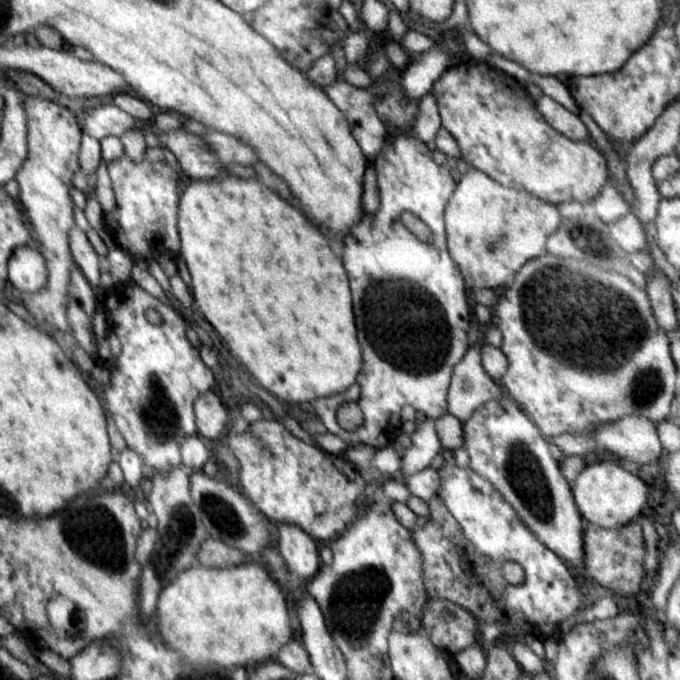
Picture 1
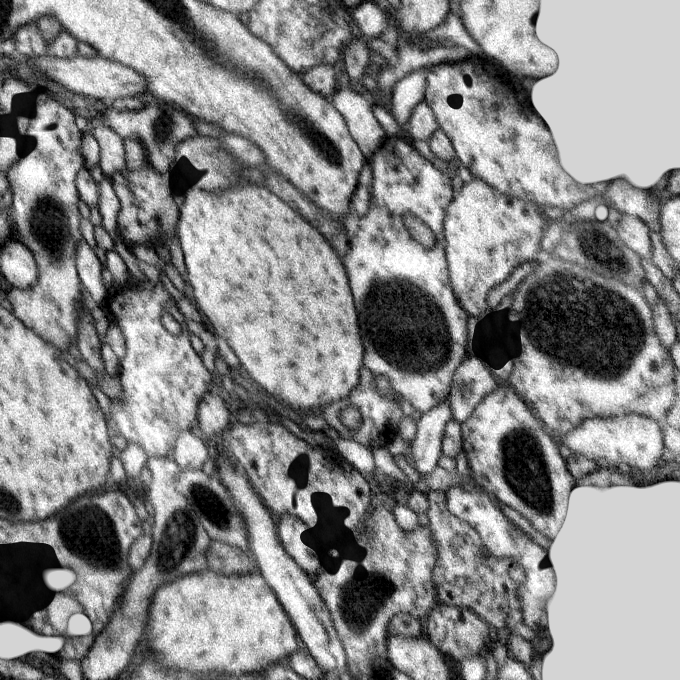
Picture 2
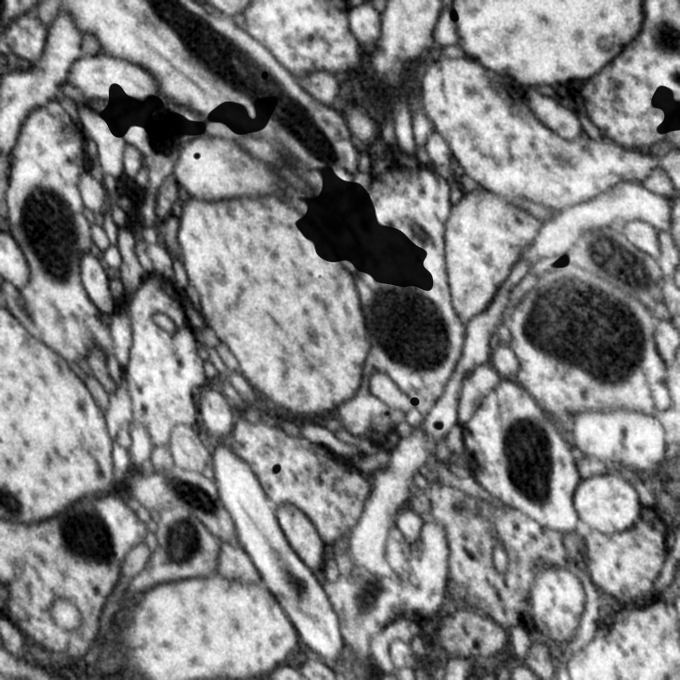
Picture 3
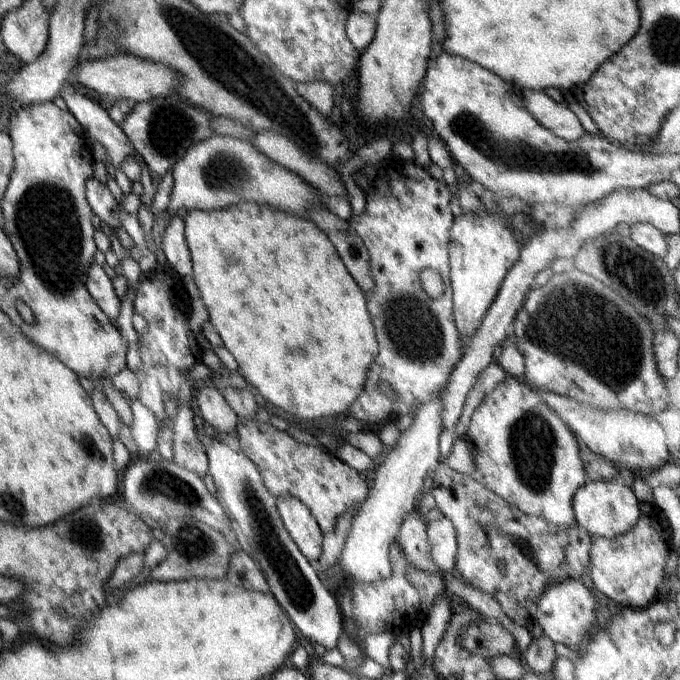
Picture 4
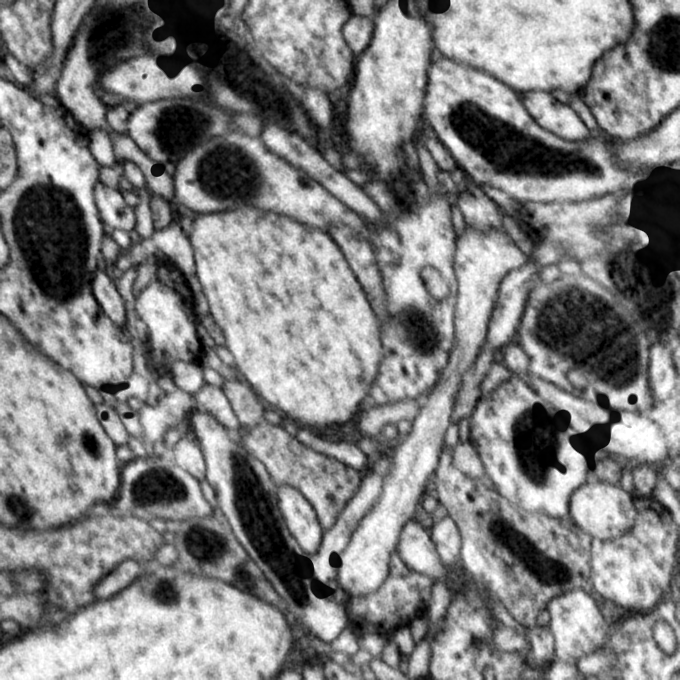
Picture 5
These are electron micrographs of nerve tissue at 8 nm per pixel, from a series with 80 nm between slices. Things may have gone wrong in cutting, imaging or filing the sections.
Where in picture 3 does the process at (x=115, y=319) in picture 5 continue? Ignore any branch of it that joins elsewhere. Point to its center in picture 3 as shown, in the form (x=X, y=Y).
(x=96, y=281)

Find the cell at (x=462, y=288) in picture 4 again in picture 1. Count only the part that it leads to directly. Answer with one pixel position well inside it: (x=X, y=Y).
(x=491, y=232)

